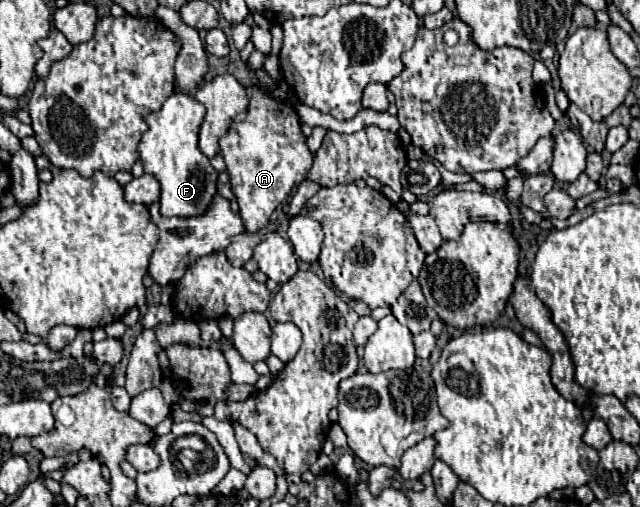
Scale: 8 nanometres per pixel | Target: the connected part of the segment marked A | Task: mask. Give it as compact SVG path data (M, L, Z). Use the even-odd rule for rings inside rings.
M258 85L246 87L246 95L250 99L248 109L232 121L228 133L220 139L220 149L244 227L248 233L256 233L268 225L272 211L290 191L304 181L314 155L306 145L300 117L292 105L272 99L272 95Z

